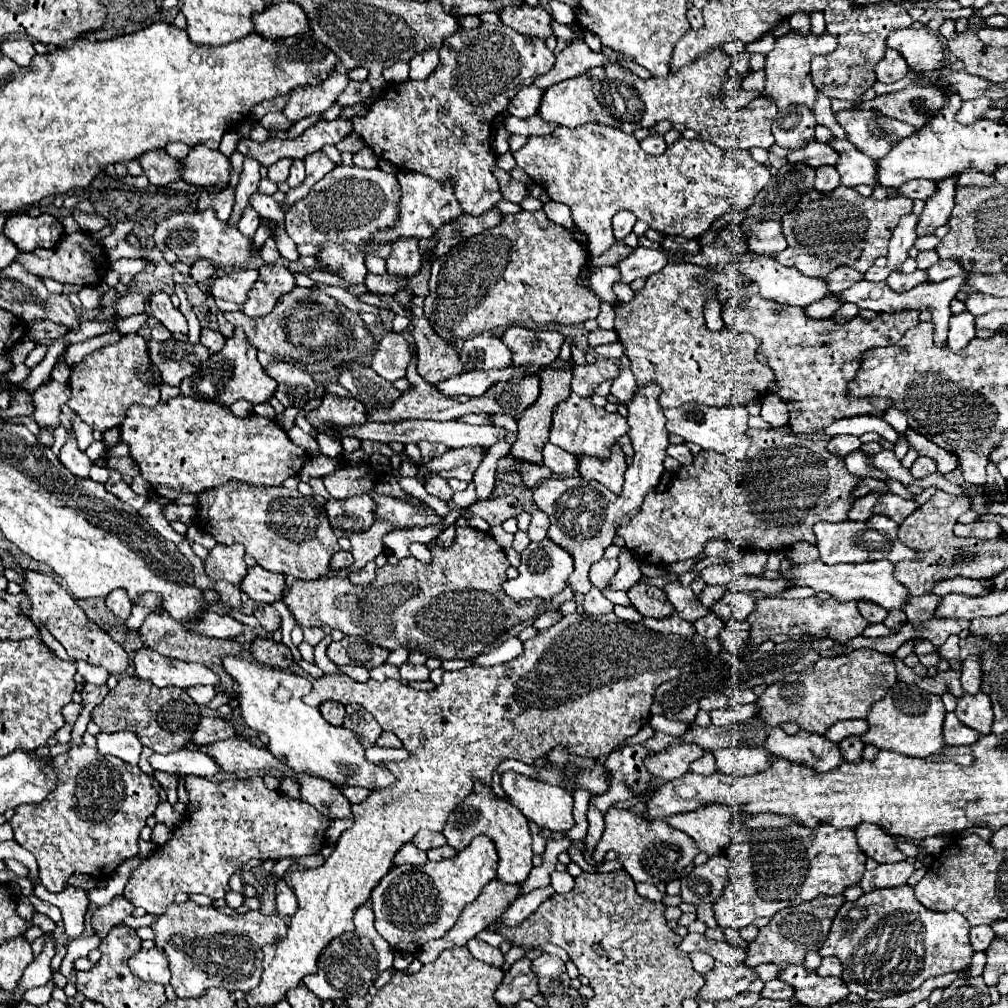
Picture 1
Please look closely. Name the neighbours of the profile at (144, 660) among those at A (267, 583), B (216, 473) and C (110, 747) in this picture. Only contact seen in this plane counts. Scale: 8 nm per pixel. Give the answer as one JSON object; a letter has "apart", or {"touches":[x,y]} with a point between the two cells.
{"A":"apart","B":"apart","C":"apart"}

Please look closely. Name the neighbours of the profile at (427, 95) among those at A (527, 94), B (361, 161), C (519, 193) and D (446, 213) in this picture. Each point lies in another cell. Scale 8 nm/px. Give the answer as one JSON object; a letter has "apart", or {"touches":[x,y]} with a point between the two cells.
{"A":{"touches":[517,93]},"B":{"touches":[373,151]},"C":{"touches":[498,182]},"D":{"touches":[440,180]}}

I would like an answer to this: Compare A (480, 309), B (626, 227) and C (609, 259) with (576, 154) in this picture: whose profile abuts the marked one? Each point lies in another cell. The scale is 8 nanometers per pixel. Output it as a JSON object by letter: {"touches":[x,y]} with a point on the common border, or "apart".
{"A":{"touches":[587,249]},"B":{"touches":[615,214]},"C":{"touches":[604,251]}}

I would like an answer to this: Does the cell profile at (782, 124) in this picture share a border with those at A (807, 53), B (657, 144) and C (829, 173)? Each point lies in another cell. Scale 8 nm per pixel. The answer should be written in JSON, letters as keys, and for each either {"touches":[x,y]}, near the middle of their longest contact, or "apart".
{"A":{"touches":[797,104]},"B":"apart","C":"apart"}

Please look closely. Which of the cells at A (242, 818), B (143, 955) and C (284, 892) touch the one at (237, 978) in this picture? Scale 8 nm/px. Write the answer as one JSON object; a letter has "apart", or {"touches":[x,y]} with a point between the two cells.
{"A":{"touches":[167,908]},"B":{"touches":[166,960]},"C":{"touches":[282,915]}}

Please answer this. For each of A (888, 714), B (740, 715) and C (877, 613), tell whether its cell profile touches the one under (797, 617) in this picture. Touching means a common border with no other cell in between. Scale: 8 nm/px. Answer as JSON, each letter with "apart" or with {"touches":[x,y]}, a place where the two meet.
{"A":"apart","B":"apart","C":{"touches":[861,614]}}

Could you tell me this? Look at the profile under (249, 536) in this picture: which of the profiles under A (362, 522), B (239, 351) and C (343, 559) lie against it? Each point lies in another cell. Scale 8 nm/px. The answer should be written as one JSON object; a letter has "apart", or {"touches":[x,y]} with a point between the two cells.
{"A":{"touches":[328,519]},"B":"apart","C":{"touches":[331,558]}}

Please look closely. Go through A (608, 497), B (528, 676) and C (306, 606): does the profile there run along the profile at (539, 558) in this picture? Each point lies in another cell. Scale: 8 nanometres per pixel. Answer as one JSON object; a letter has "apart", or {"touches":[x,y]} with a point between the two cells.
{"A":{"touches":[569,553]},"B":"apart","C":{"touches":[520,599]}}

